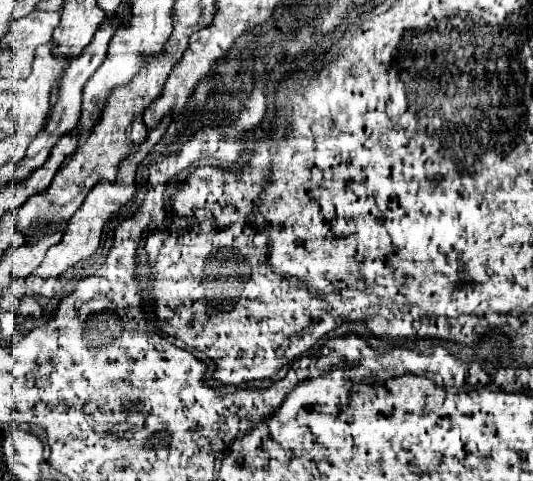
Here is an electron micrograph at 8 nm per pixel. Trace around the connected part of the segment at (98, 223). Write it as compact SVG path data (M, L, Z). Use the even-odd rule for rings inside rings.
M168 113L156 127L148 129L146 139L118 165L118 173L116 173L118 179L116 179L116 181L100 179L100 181L92 187L92 191L86 195L82 207L80 207L80 209L74 213L74 217L68 221L68 227L66 227L66 231L64 231L62 241L60 241L58 245L54 245L54 247L48 249L48 253L46 253L46 257L44 257L44 261L42 261L42 265L34 271L36 275L40 275L40 277L44 277L44 279L56 277L56 275L60 275L62 271L66 271L68 267L74 267L78 261L88 259L88 257L92 257L92 255L96 253L96 249L98 249L98 245L100 245L100 235L102 235L104 225L106 225L114 215L118 215L120 209L134 197L134 191L136 191L134 177L136 177L136 167L138 167L138 163L140 163L140 161L148 155L148 151L162 139L166 127L170 125L170 119L172 119L172 117L170 117L170 113Z

